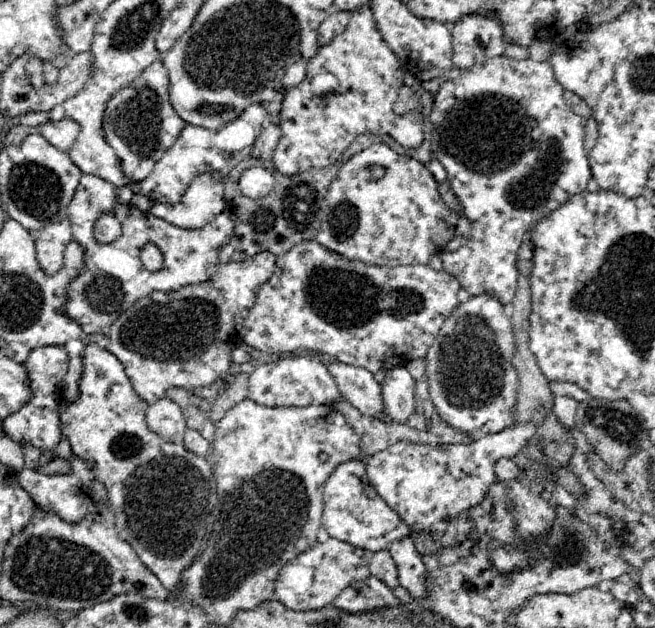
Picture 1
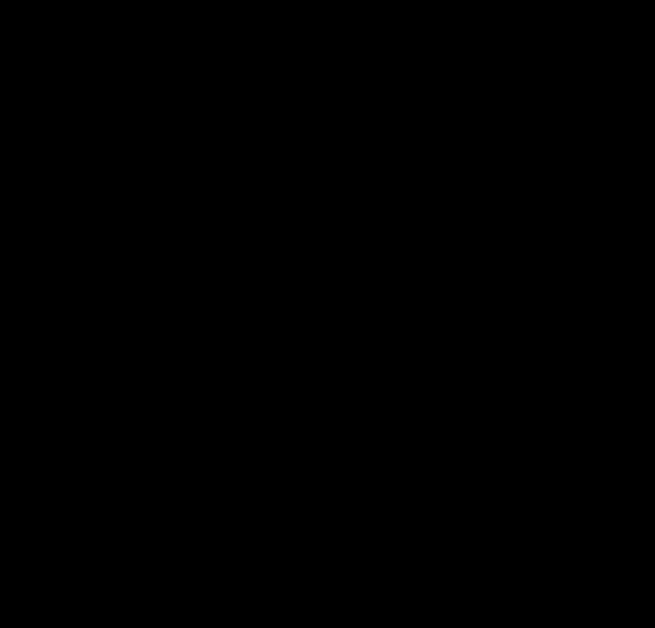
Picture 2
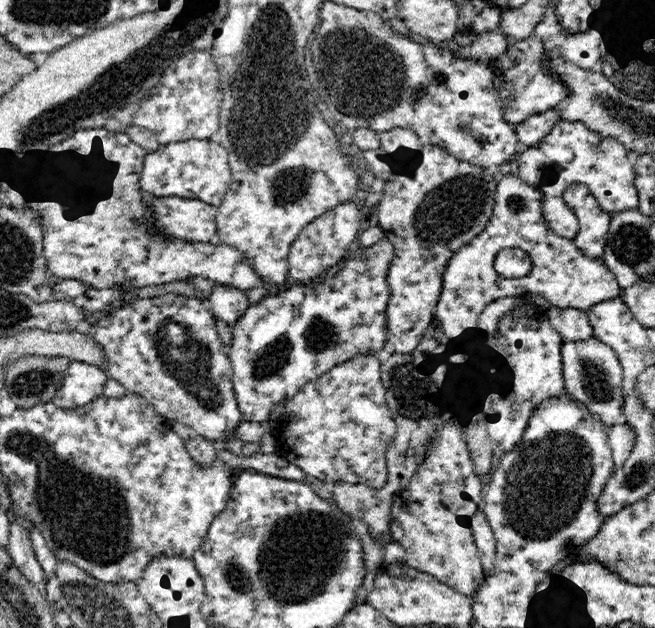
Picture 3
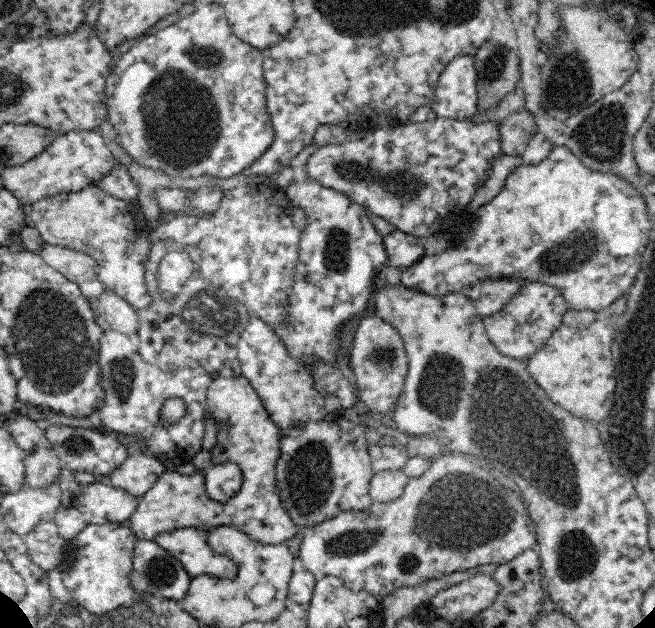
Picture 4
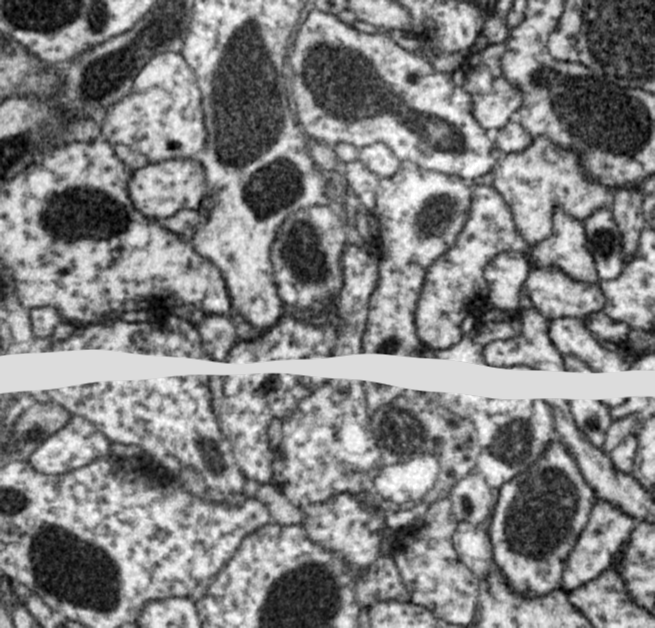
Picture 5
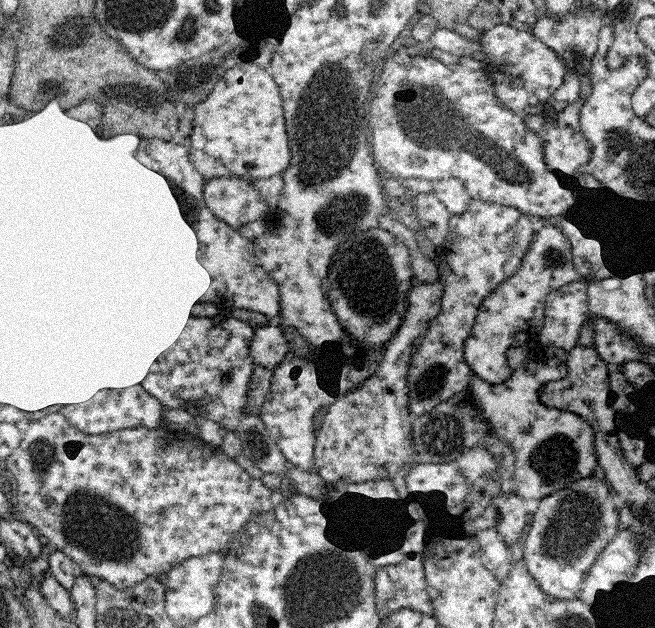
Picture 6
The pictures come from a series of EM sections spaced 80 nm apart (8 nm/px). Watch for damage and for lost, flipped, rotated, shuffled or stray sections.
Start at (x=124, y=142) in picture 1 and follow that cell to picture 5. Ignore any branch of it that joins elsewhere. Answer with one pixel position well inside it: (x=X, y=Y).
(x=593, y=418)

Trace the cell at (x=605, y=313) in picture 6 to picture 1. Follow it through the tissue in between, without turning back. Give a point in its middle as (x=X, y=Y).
(x=51, y=240)

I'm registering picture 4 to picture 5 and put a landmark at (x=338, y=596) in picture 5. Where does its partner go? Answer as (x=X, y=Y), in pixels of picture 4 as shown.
(x=152, y=148)

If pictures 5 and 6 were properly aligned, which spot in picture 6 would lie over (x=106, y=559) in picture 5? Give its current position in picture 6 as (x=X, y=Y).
(x=134, y=519)

